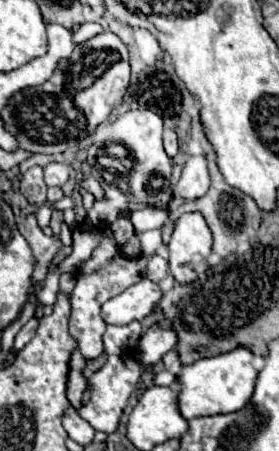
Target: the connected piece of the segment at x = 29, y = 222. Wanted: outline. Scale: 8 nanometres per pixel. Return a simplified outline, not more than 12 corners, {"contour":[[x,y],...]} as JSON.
{"contour":[[36,215],[18,221],[18,229],[36,259],[28,301],[38,307],[36,283],[48,265],[62,241],[46,237]]}

